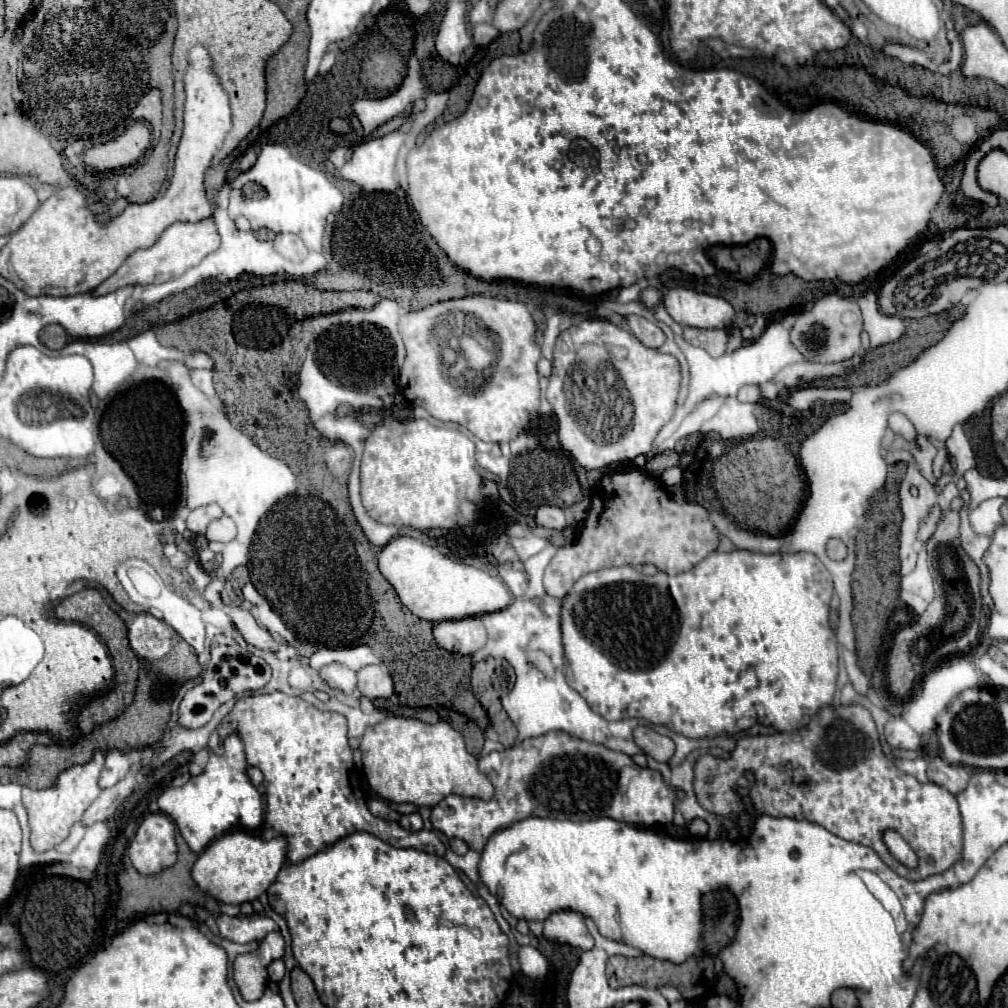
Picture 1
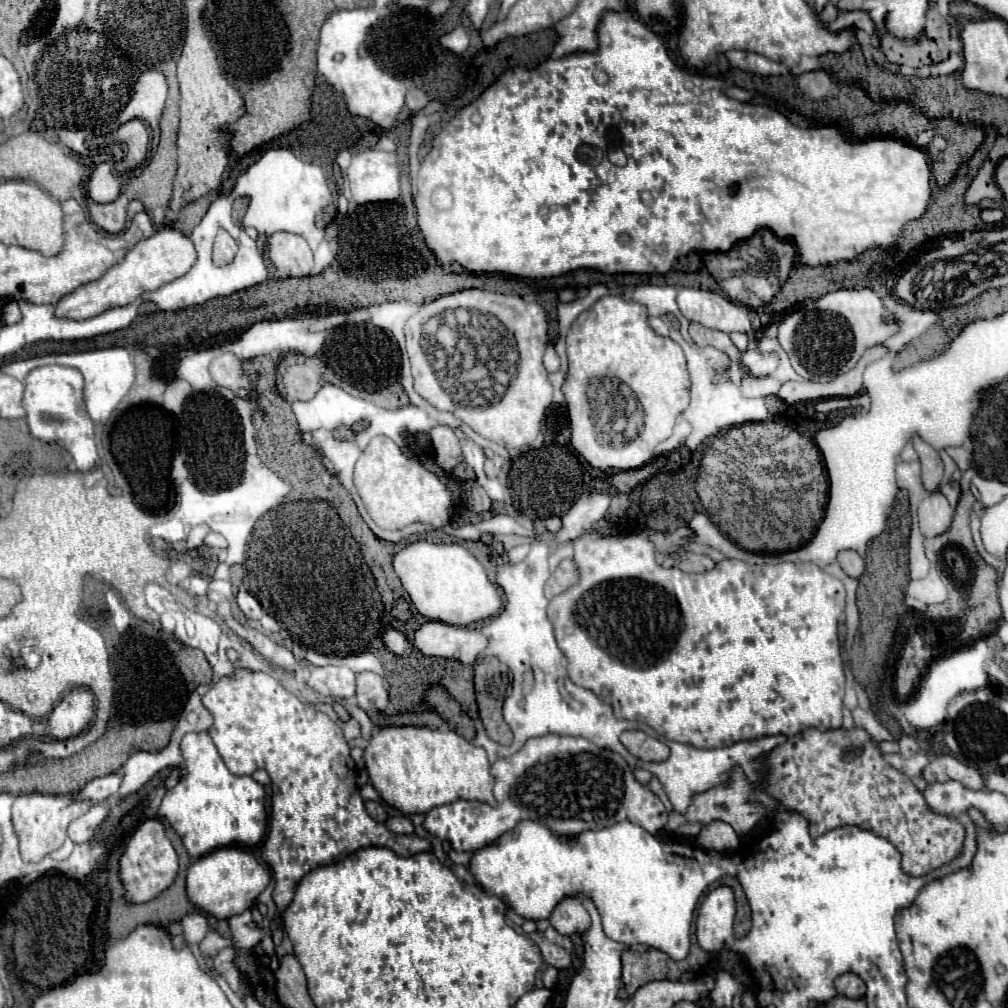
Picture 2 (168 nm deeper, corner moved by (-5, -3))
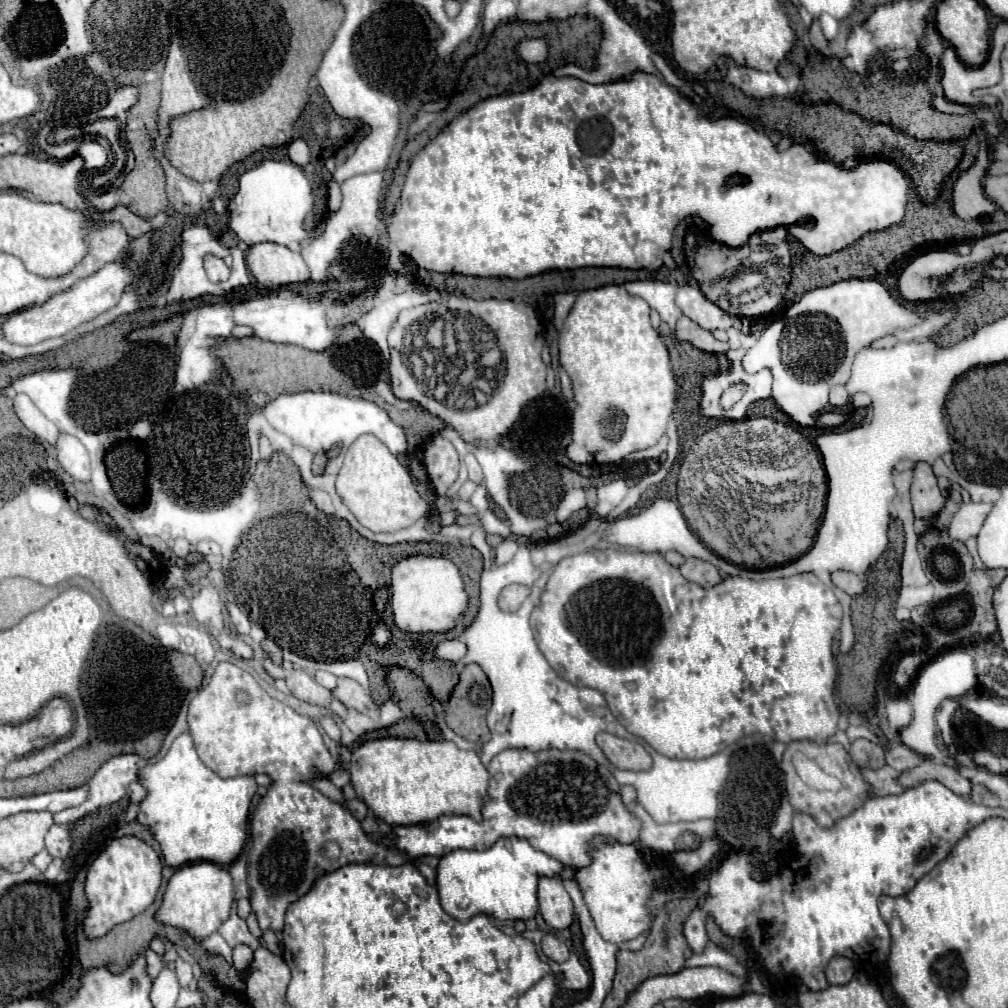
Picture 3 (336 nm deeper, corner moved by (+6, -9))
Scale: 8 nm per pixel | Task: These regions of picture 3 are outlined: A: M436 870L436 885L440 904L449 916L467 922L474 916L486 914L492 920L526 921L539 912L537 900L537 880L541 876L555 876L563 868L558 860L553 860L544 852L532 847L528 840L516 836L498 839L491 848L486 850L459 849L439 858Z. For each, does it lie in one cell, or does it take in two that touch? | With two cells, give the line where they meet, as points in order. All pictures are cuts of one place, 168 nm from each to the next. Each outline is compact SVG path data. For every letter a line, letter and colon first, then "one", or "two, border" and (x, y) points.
A: one

